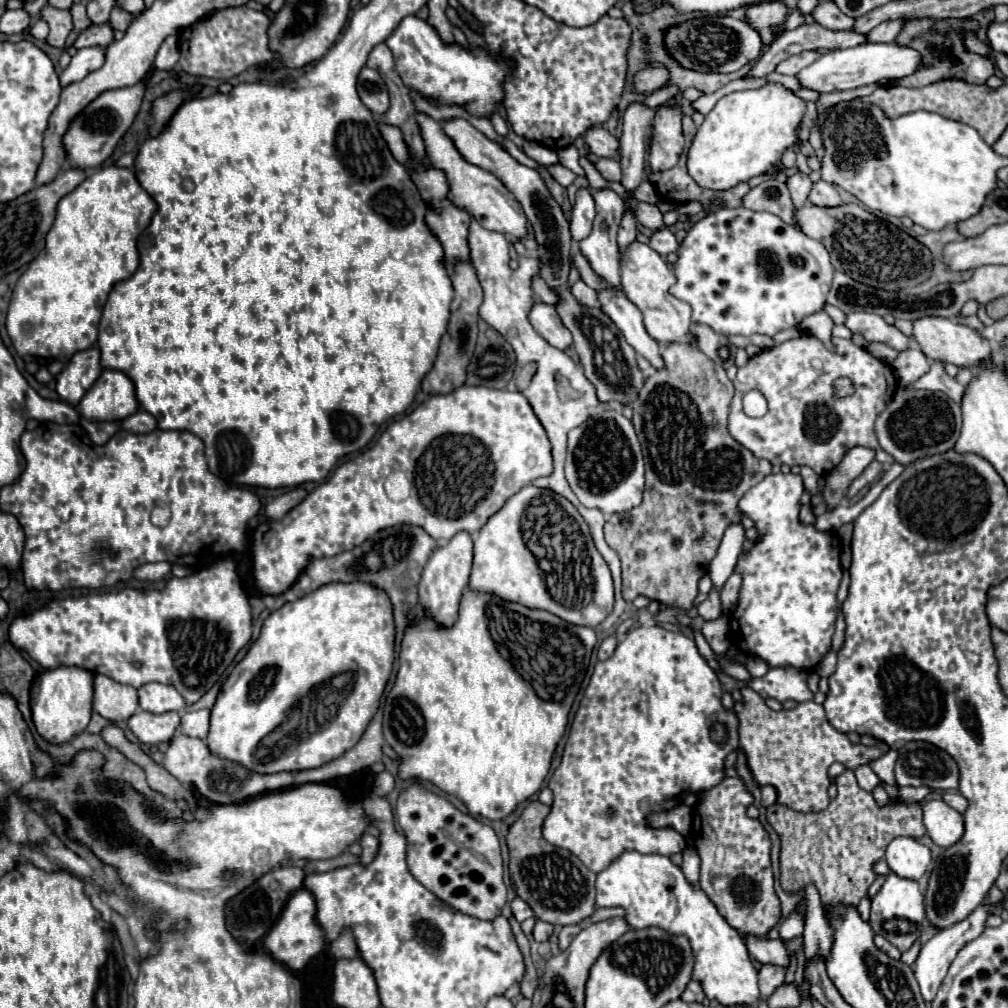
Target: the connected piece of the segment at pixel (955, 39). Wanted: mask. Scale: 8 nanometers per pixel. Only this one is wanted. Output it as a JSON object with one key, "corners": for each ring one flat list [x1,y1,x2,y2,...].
{"corners":[[910,19,906,21,906,27,902,29,900,37,896,37,896,43,914,47,916,51,922,53,924,57,924,67,910,75,900,79,900,85,904,87,924,87,942,79,962,79,968,83,984,83,988,77,996,73,996,67,992,61,988,61,982,55,968,53,964,49,964,43,960,41,960,29,978,29,978,23,968,23,968,21,932,21,932,19]]}

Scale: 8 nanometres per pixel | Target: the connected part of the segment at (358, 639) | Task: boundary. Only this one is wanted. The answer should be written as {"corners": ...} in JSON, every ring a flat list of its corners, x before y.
{"corners":[[356,581,352,585,322,585,314,593,304,595,294,603,282,605,280,609,270,613,270,617,264,621,260,637,252,643,246,657,232,669,232,673,228,675,228,679,224,681,224,685,218,693,218,699,212,707,212,715,210,715,210,731,208,731,208,739,206,739,208,749,210,749,210,753,214,753,220,759,238,763,240,767,246,767,250,771,264,773,264,775,282,773,282,771,306,771,306,769,322,767,324,763,344,755,346,749,352,749,358,743,366,725,370,723,372,715,376,713,376,709,380,705,380,697,382,697,386,681,390,677,392,663,394,663,394,617,392,617,392,605,388,601,388,595,380,593,380,589,372,589,370,585,364,585,360,581]]}

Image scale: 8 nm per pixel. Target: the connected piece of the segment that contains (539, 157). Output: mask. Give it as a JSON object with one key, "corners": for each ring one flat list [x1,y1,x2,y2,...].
{"corners":[[524,141,522,151,524,151,528,157,532,157,534,161,538,161,540,165,546,165,546,167,558,163,558,155,556,155,556,151,548,149,548,147,544,147,544,145,536,143,536,141]]}

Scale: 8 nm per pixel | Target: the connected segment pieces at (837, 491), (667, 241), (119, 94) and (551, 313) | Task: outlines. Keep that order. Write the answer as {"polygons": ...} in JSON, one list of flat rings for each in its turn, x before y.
{"polygons":[[[850,447,842,461,824,475,824,487,822,487,822,499,828,507,828,511,836,509,842,501,842,497,848,493,850,483,862,475,862,471,874,461,876,451,870,447]],[[668,227,656,231,656,251,662,257,666,257,668,253,676,253,678,251,678,241,676,241,674,233]],[[144,83,124,87,124,89,114,89,114,91,104,91,100,97,96,97,78,117,72,121,66,137,64,137,64,147,68,149,68,163,82,167,82,169,92,169,102,165,116,149,118,141,122,135,128,131,132,125,140,103,144,99]],[[536,303,532,307,530,313,530,321,534,325,534,329,554,347,566,351,572,347,572,333,568,333,568,329,564,327,564,323,560,321,560,315,556,313,554,307,546,305,546,303]]]}

